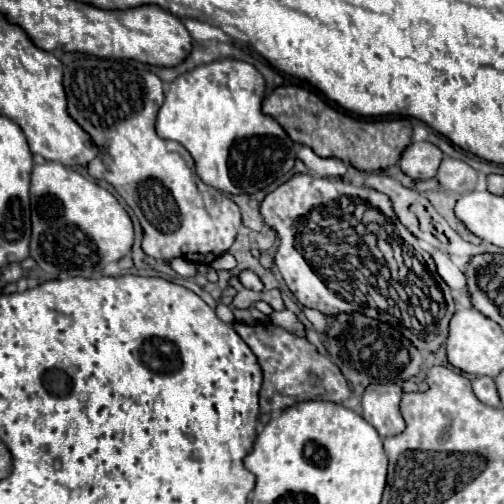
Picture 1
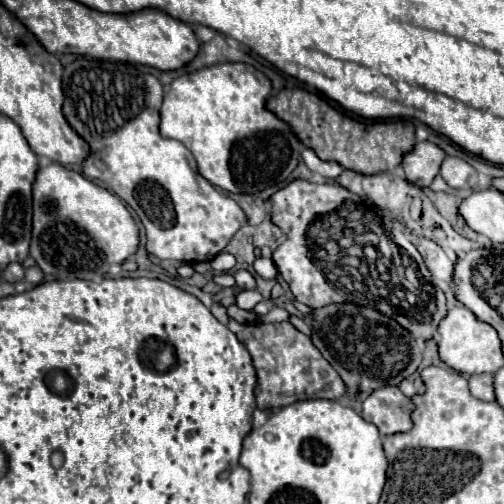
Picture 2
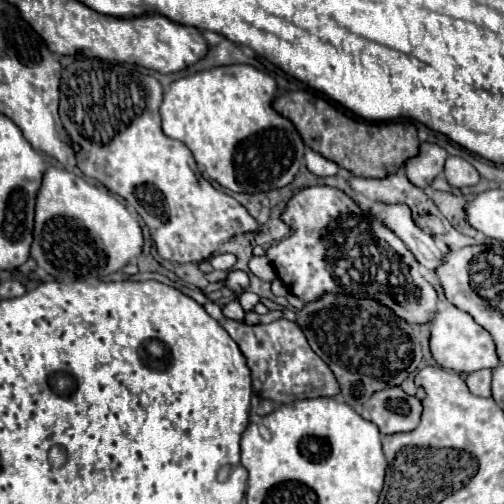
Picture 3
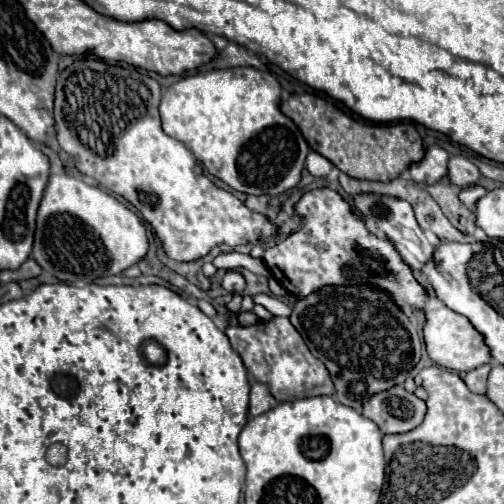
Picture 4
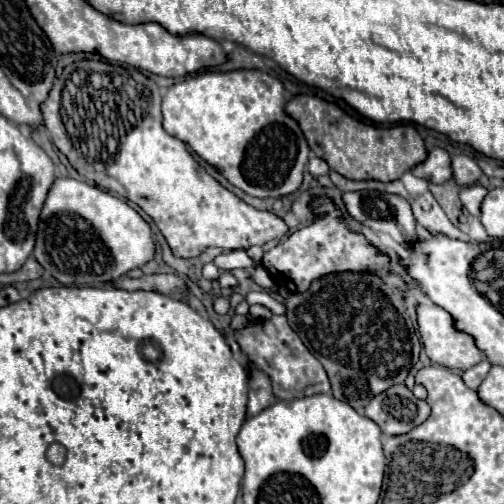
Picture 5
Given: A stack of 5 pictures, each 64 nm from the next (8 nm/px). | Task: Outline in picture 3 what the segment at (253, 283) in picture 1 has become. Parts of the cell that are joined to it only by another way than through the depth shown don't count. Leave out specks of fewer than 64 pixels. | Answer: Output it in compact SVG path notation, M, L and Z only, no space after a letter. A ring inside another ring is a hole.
M232 270L232 272L228 272L226 286L228 286L230 290L234 290L236 294L242 294L244 290L248 290L248 286L250 286L250 278L248 278L248 274L246 274L246 272Z

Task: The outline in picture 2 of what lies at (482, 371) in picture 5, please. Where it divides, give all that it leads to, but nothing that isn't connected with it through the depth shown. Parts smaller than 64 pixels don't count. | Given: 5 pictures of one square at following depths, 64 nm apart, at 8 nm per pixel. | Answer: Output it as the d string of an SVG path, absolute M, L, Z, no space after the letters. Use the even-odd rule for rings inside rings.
M474 374L474 376L470 376L468 382L470 382L472 396L476 396L478 400L484 400L484 402L494 402L496 400L492 374Z

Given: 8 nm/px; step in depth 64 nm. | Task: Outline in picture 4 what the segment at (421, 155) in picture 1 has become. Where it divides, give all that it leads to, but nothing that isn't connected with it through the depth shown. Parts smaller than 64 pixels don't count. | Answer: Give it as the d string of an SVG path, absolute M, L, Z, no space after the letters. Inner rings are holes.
M428 146L424 158L416 164L410 164L408 172L416 184L436 184L446 176L446 164L450 154L440 146Z

